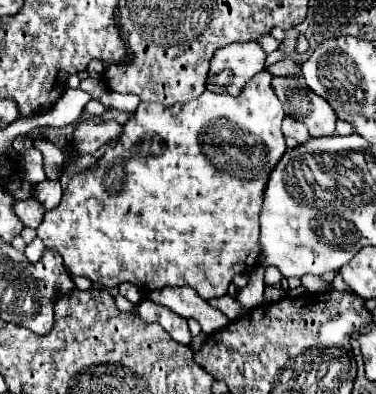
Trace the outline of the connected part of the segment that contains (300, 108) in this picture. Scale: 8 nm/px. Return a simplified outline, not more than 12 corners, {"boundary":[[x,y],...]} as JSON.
{"boundary":[[274,76],[286,116],[312,138],[334,134],[338,120],[302,78]]}

